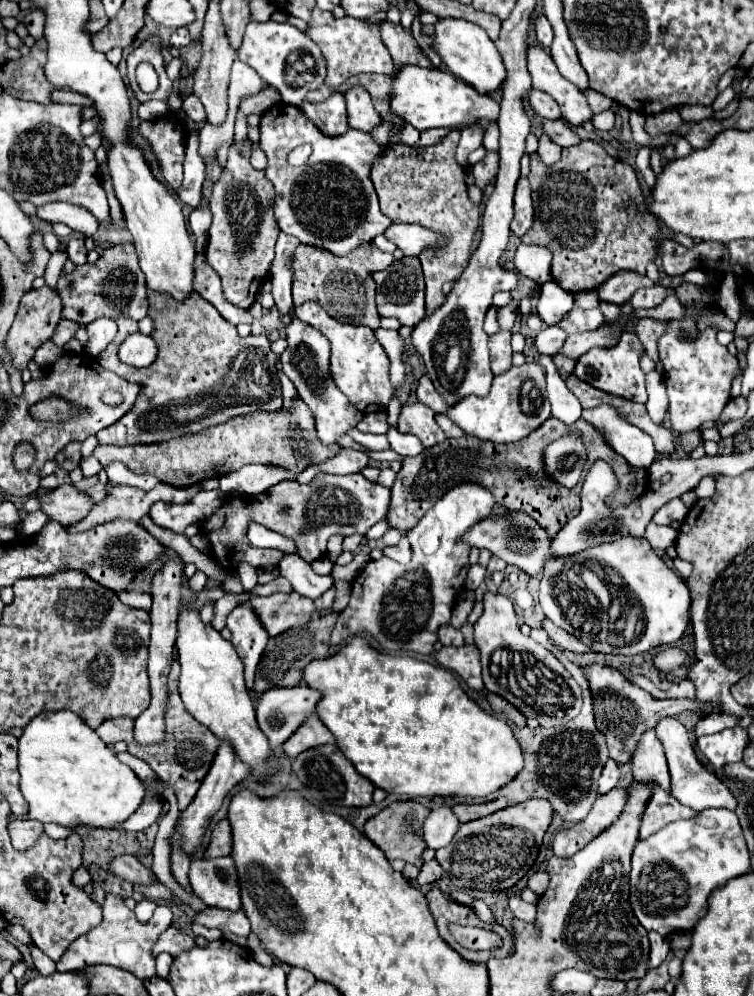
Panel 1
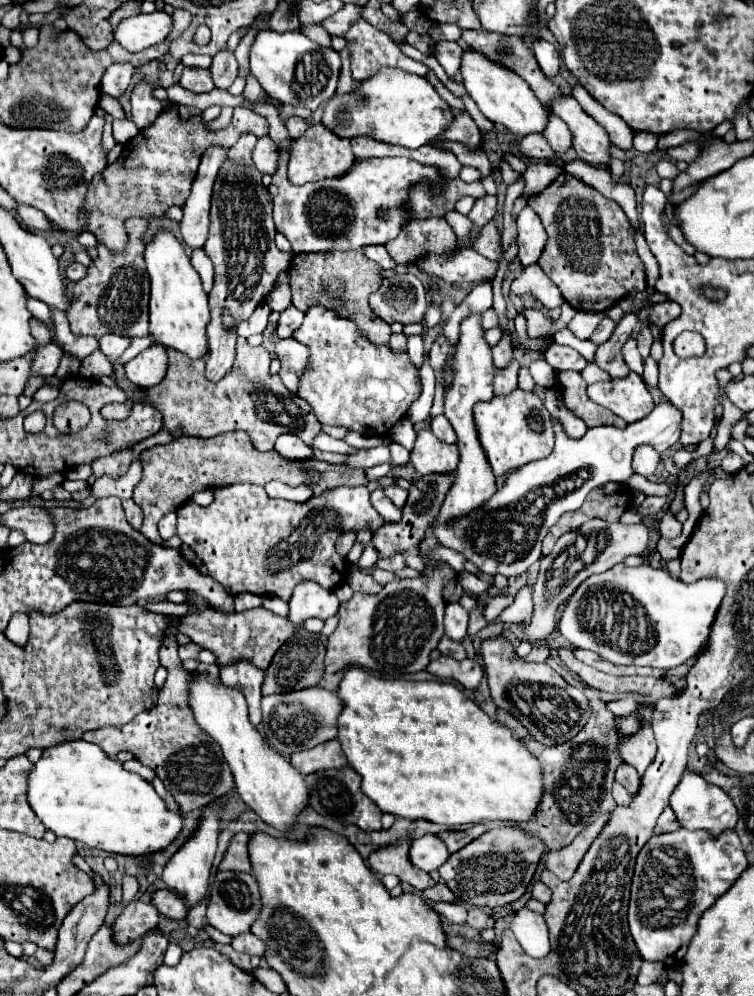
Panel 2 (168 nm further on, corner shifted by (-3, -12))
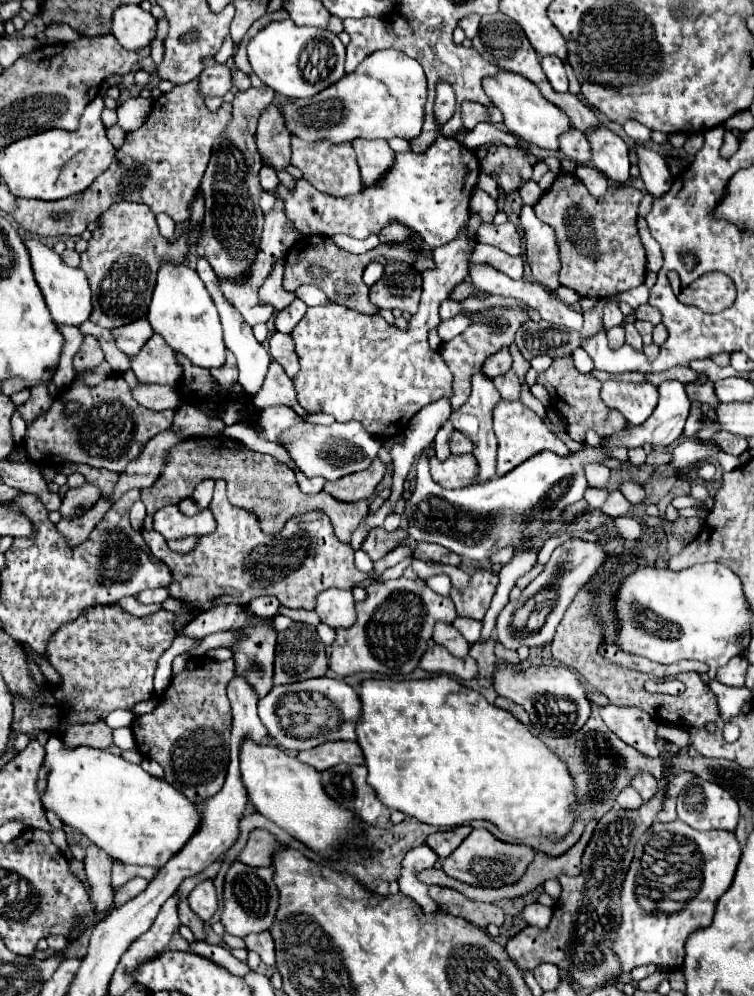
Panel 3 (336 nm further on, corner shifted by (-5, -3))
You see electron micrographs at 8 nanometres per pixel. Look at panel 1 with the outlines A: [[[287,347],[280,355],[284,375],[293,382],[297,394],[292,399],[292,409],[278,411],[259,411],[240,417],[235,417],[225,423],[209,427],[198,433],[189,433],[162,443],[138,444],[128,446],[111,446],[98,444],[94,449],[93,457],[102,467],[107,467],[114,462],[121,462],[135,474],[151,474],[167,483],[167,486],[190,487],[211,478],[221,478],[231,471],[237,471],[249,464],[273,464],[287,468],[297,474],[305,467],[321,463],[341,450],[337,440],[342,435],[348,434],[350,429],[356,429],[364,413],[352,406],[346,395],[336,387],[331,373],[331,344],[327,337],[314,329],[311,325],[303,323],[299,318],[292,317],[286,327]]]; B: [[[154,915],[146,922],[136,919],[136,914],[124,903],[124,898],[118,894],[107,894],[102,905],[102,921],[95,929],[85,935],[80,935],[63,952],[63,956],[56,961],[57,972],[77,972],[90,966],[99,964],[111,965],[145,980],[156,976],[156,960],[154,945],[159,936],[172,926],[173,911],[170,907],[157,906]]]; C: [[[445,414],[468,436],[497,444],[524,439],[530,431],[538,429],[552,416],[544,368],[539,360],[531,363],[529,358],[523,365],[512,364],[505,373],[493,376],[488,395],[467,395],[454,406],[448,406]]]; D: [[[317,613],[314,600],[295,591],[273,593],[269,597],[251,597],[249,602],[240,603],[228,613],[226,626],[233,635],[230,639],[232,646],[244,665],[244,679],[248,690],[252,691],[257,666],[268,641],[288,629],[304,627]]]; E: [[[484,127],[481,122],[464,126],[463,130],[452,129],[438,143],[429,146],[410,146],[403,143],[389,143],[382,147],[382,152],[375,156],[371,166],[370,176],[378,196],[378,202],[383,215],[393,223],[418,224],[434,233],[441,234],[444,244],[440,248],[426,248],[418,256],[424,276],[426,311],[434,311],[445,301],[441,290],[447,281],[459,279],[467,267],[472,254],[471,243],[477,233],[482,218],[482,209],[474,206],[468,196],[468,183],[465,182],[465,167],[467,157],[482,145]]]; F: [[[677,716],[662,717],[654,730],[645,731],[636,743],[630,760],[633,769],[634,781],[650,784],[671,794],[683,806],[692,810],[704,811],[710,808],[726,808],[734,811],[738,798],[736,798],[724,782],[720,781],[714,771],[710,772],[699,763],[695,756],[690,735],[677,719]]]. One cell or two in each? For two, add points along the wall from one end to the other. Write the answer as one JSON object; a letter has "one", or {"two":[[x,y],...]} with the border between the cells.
{"A":{"two":[[298,393],[298,396],[312,414],[318,440],[329,447],[337,444]]},"B":"one","C":"one","D":{"two":[[249,602],[254,608],[259,621],[271,637]]},"E":{"two":[[462,130],[456,145],[455,157],[464,168]]},"F":{"two":[[654,730],[665,756],[670,777],[671,793]]}}

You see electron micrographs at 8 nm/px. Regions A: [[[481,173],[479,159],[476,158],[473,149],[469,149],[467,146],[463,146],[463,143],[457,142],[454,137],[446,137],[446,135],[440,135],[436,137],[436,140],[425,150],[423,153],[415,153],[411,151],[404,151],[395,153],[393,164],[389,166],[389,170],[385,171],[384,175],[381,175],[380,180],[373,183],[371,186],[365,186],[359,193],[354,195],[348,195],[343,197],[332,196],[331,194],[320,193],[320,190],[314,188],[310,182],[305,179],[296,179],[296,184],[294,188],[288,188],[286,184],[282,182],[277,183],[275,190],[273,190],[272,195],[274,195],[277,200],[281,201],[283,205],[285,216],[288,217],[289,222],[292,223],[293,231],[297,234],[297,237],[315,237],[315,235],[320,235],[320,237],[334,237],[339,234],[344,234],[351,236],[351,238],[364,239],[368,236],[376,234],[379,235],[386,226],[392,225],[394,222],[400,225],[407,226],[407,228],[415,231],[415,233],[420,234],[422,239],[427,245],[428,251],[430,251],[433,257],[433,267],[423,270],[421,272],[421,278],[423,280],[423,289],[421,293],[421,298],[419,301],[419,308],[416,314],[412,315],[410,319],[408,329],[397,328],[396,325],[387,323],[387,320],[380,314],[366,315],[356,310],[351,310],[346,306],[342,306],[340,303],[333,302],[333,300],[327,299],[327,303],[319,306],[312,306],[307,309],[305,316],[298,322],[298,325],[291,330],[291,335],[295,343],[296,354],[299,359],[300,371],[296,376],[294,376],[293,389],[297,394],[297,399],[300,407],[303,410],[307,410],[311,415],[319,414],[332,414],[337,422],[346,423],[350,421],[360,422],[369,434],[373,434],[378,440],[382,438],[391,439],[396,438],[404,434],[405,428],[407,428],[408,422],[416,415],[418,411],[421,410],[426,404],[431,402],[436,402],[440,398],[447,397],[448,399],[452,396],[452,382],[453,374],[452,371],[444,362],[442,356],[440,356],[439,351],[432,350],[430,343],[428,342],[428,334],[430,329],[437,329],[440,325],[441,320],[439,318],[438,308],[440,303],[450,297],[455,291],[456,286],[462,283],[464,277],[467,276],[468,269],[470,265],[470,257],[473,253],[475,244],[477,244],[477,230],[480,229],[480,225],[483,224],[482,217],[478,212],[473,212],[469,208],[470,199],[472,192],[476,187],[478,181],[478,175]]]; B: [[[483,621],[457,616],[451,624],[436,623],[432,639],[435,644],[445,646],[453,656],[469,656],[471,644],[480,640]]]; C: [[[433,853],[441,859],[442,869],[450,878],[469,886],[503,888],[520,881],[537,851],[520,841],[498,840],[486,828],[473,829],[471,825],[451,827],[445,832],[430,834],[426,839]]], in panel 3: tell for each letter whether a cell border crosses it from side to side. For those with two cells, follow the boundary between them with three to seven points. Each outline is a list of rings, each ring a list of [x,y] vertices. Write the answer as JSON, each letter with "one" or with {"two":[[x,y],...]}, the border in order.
{"A":{"two":[[470,210],[466,223],[455,237],[428,250]]},"B":{"two":[[451,623],[460,634],[470,644]]},"C":{"two":[[473,829],[449,855],[441,860]]}}

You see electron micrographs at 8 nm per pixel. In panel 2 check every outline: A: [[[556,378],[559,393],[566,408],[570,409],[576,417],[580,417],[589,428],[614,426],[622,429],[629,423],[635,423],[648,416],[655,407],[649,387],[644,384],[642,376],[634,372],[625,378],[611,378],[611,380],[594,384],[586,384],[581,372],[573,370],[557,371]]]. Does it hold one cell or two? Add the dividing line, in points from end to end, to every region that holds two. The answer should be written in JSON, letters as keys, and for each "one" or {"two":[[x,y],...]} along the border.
{"A":{"two":[[587,384],[586,393],[593,402],[617,414],[628,424]]}}

